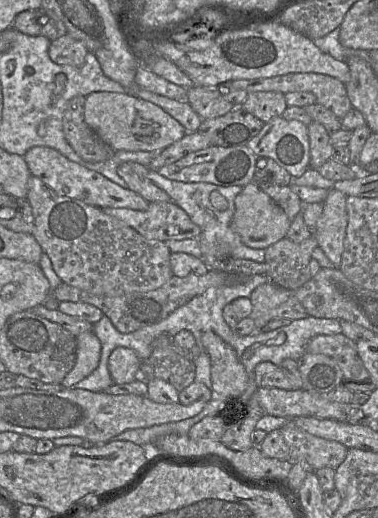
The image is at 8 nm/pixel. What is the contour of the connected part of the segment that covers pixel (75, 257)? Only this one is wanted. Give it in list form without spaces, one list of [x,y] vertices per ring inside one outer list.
[[[39,178],[28,179],[26,199],[31,205],[34,217],[32,235],[52,262],[56,275],[63,283],[104,296],[118,296],[156,290],[172,276],[170,251],[164,242],[148,240],[119,219],[105,214],[102,209],[85,204],[83,201],[58,196]]]

